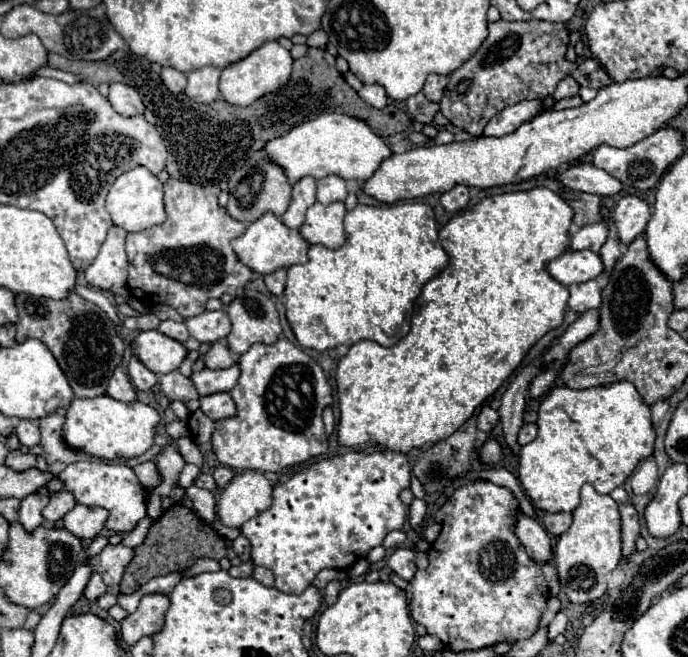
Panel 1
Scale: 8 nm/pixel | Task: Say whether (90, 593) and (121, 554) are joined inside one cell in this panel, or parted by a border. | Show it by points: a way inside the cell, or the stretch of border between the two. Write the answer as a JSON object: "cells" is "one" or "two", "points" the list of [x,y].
{"cells":"two","points":[[95,569],[97,573],[102,577],[102,580],[104,580],[104,582],[106,583],[106,586],[109,587],[111,591]]}

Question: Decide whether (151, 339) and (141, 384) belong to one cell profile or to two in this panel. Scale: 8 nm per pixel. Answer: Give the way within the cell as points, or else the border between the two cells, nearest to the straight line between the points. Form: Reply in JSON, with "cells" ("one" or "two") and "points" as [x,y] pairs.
{"cells":"two","points":[[131,354],[136,355],[144,363],[144,366],[146,366],[146,368],[149,368],[152,372],[154,372],[154,374],[159,375]]}

